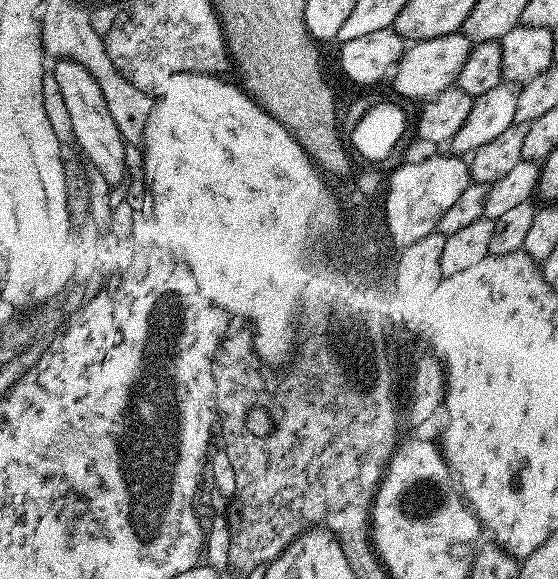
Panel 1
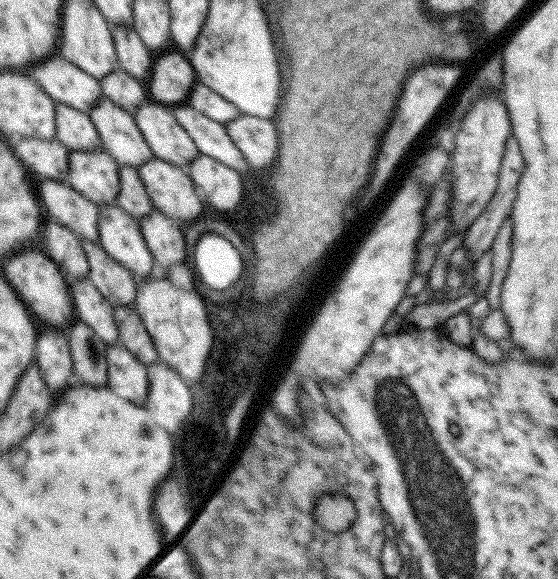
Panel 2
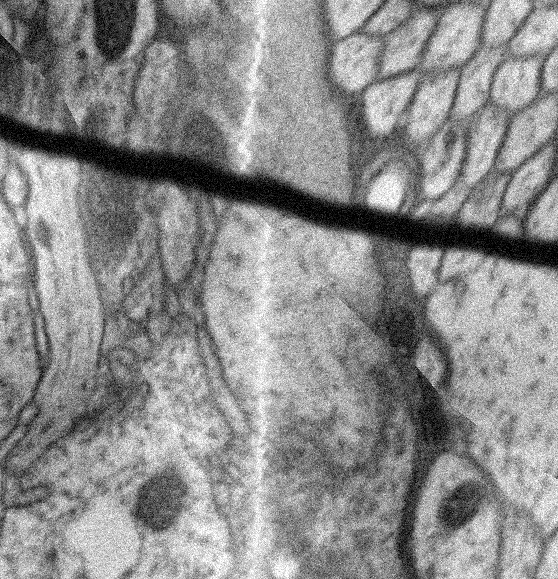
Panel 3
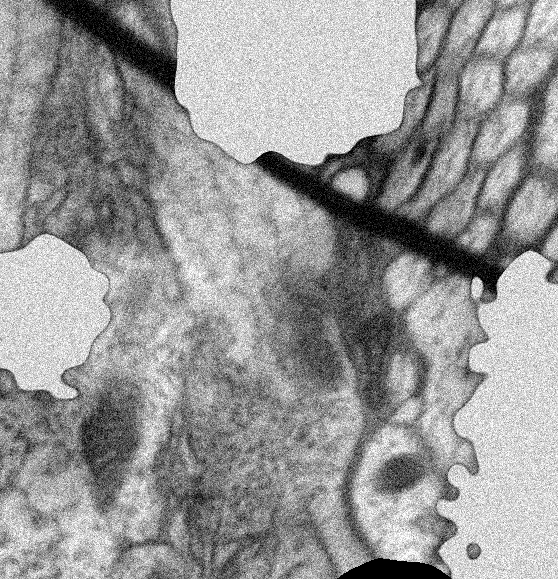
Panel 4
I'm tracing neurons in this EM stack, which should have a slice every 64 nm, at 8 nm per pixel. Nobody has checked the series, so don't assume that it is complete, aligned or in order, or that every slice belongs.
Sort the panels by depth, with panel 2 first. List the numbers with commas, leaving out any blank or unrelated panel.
2, 1, 4, 3

